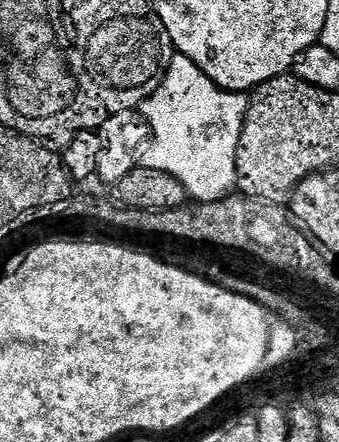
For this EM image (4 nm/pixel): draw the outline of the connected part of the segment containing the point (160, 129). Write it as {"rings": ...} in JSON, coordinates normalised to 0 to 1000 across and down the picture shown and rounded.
{"rings":[[[519,124],[478,192],[413,240],[451,292],[428,380],[513,394],[584,459],[681,443],[708,419],[702,342],[737,231],[726,210],[652,201],[575,138]]]}

